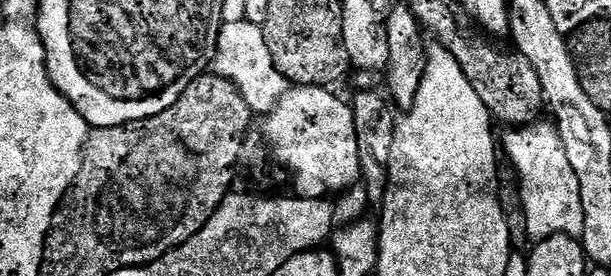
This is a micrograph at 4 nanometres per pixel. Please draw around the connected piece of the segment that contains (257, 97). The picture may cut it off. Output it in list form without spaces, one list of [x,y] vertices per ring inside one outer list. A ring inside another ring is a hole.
[[[247,19],[237,23],[224,23],[221,26],[216,42],[216,54],[210,67],[215,74],[236,85],[253,113],[267,112],[276,100],[290,90],[287,77],[274,65],[274,57],[270,57],[263,26],[250,23]]]

